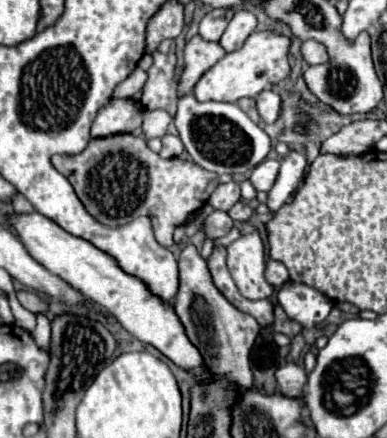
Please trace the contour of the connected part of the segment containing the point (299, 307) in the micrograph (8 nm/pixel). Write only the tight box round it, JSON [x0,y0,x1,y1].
[278,282,334,328]

